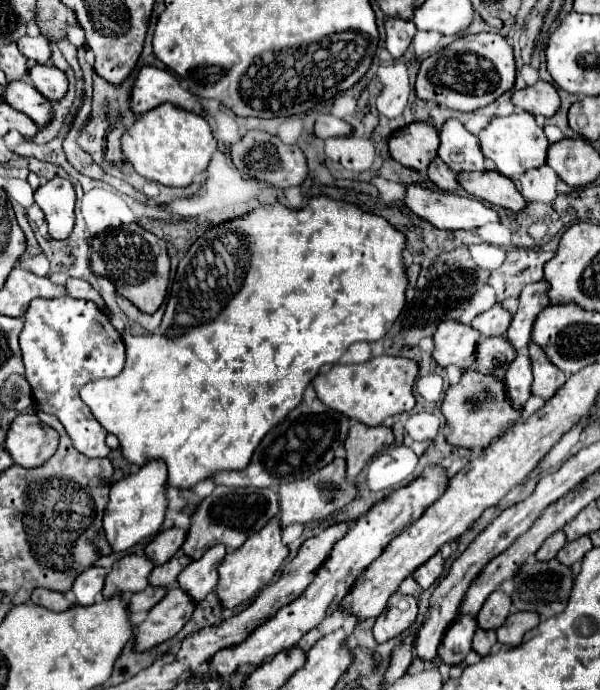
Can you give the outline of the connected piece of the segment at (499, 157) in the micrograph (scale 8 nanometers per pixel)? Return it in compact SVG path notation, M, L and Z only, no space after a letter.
M517 111L509 117L495 117L479 135L479 143L485 157L491 159L495 163L495 169L507 177L515 177L529 169L545 165L545 157L549 149L549 141L543 129L537 125L535 117L527 111Z

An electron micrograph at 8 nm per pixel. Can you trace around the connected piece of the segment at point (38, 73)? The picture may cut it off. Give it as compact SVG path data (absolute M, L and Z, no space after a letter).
M35 63L33 67L29 67L29 81L43 97L53 103L61 101L67 93L67 75L57 67L43 67Z

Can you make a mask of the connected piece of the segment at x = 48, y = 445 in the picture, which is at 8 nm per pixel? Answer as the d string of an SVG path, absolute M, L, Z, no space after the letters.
M35 413L17 415L7 431L7 451L21 467L39 467L53 457L59 435L49 425L43 425Z

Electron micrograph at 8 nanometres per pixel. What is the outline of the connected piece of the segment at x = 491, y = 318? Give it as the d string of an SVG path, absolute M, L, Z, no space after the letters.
M497 303L491 309L477 315L471 321L471 327L479 331L483 337L497 337L497 335L505 335L509 323L511 323L511 315Z

